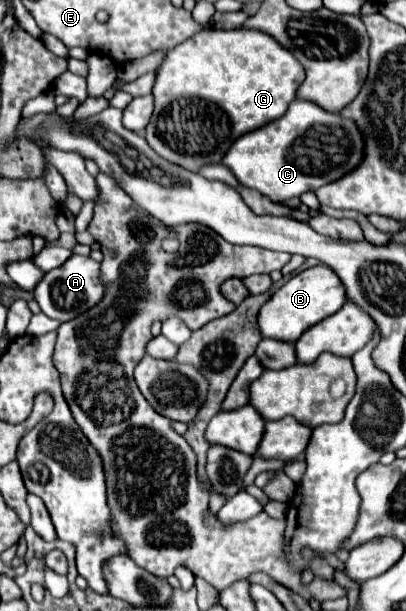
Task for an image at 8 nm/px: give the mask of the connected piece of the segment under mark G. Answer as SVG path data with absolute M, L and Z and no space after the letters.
M208 28L172 48L162 60L154 82L154 112L144 130L144 138L150 148L164 160L178 164L190 172L198 172L202 166L220 164L234 140L242 134L262 128L264 124L278 120L288 110L288 104L296 96L296 88L304 80L302 64L274 38L258 30L218 30Z

